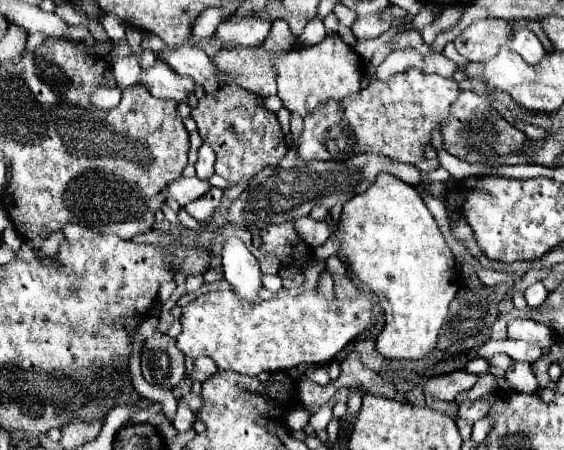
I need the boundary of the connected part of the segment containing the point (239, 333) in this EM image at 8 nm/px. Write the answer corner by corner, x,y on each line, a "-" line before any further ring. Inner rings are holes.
315,289
303,291
299,295
279,295
269,301
261,301
259,305
243,305
239,297
231,291
209,291
193,299
183,307
181,325
183,331
177,337
177,347
191,359
201,355
211,357
219,369
231,369
241,375
259,375
261,371
289,371
299,363
329,363
343,347
355,341
363,331
367,331
379,317
381,307
373,303
367,291
359,291
353,301
337,301
325,299

